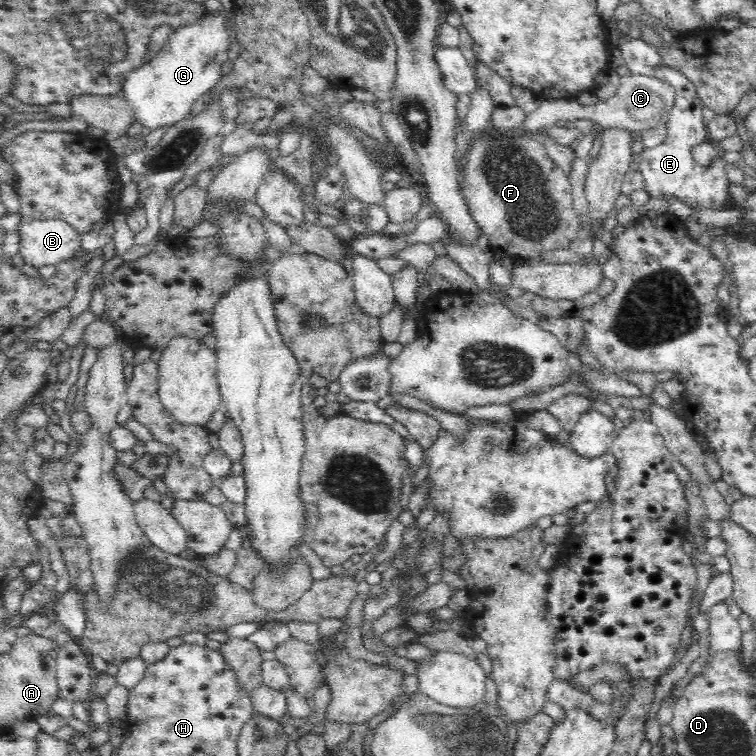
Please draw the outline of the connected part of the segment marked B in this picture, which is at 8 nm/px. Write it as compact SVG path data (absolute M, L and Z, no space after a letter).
M34 220L20 221L17 224L17 233L20 237L20 256L23 262L34 268L42 266L57 266L64 260L69 260L72 252L81 246L81 236L67 222L63 220Z

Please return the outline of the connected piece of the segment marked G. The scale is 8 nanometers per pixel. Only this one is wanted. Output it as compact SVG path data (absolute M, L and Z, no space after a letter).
M205 15L205 18L198 23L181 27L176 35L168 40L160 49L157 55L144 66L131 70L125 75L119 95L128 103L132 109L133 122L140 124L142 130L160 130L160 128L171 127L180 122L186 115L190 115L192 104L203 98L221 80L222 64L228 56L228 37L225 27L225 16Z

